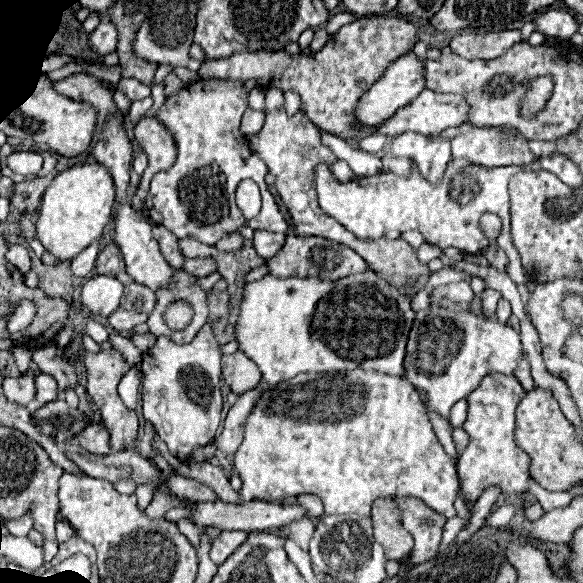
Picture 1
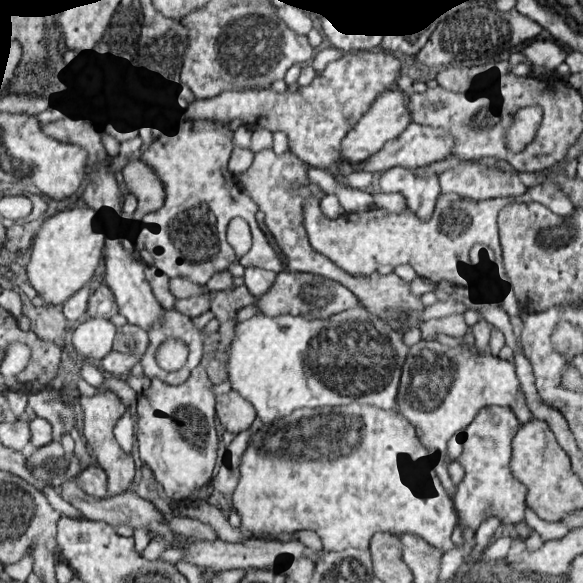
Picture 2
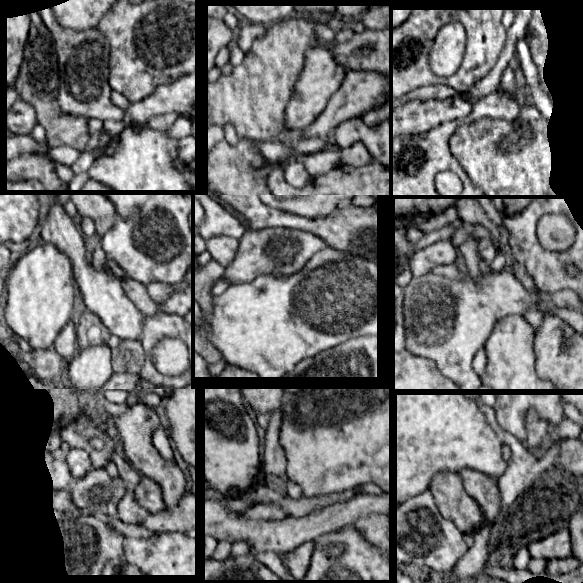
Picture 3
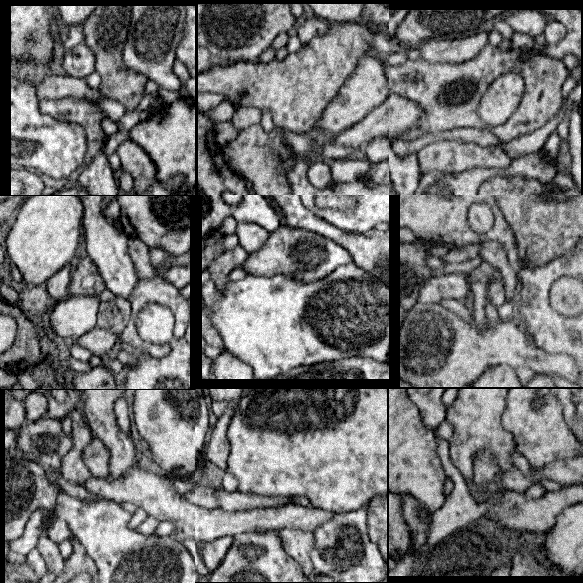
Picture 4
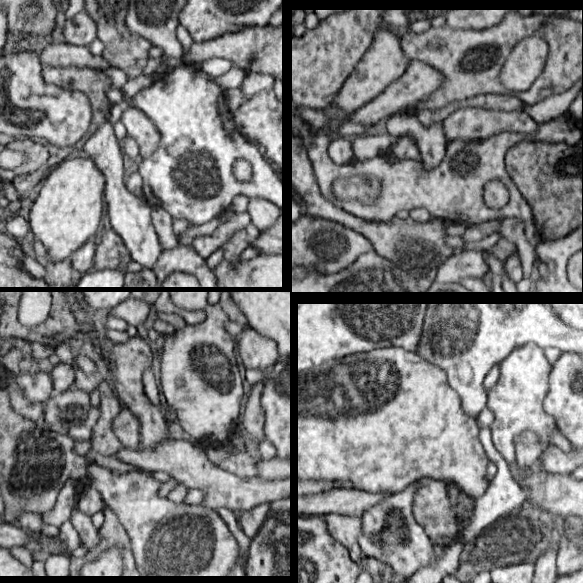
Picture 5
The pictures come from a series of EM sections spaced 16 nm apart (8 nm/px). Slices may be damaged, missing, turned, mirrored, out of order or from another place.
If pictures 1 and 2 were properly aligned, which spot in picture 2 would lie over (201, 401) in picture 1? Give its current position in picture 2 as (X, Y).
(197, 441)

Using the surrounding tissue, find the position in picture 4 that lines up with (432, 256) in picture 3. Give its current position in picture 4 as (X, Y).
(443, 287)

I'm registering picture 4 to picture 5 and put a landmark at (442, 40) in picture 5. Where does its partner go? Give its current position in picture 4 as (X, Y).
(419, 73)

